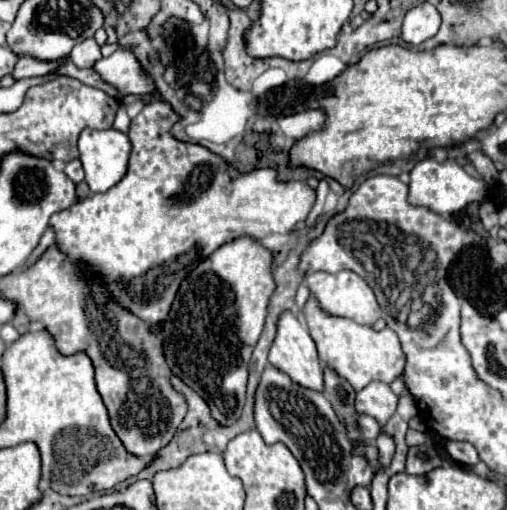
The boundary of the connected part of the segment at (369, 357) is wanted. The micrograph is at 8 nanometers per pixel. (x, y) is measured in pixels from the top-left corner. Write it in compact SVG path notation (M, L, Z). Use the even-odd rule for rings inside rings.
M311 295L303 307L303 319L309 327L309 333L317 345L319 361L323 367L329 367L339 377L347 379L355 391L361 391L371 381L391 383L405 369L405 355L401 351L397 333L389 327L375 331L371 325L357 325L351 329L351 319L335 317L321 309L319 301Z

